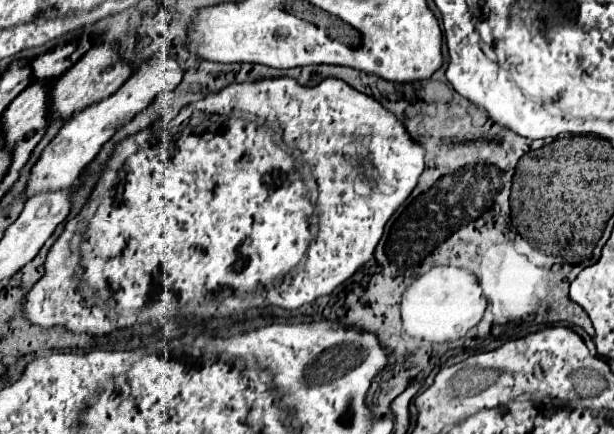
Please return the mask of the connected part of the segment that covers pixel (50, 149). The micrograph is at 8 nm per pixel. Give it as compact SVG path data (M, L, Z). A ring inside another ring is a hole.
M159 51L151 61L143 63L143 67L135 75L131 75L117 89L117 93L113 93L111 97L99 101L95 107L89 107L87 111L81 111L79 115L75 115L75 119L67 121L59 129L55 139L43 149L37 163L31 167L29 181L27 181L27 187L25 187L25 199L31 199L31 197L41 195L41 193L51 193L51 191L71 187L73 181L79 177L79 173L83 171L83 167L97 155L101 145L107 143L111 139L111 135L121 125L125 125L135 113L143 111L155 95L175 89L181 81L181 75L183 75L183 69L177 63L177 59L171 57L167 51ZM47 171L49 171L49 181L45 179Z

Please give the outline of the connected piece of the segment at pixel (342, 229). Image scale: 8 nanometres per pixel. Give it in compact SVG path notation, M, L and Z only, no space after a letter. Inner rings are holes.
M273 77L273 79L255 79L255 81L243 81L243 83L229 83L221 91L209 93L205 99L185 105L173 121L169 125L165 125L165 129L159 135L151 129L143 129L143 131L137 131L135 135L125 137L123 141L119 141L115 145L114 152L106 162L101 179L99 179L99 185L93 189L93 195L89 197L87 205L79 211L79 215L73 219L73 223L71 221L67 223L61 237L49 249L49 255L47 255L47 261L45 261L45 275L23 297L21 311L23 311L23 317L29 323L39 325L39 327L65 327L71 333L87 333L91 337L103 337L103 335L111 335L119 329L135 325L141 319L141 315L145 313L147 307L151 307L151 310L167 309L167 305L173 299L179 301L179 315L183 315L187 319L191 319L191 317L209 319L209 317L223 317L219 307L215 307L211 303L211 295L243 295L243 297L251 295L253 305L257 303L257 305L265 307L267 305L267 291L271 291L271 303L273 305L277 305L281 309L289 309L289 311L297 309L297 307L301 307L305 303L311 303L319 297L331 295L359 267L363 267L367 261L371 261L375 257L375 247L377 247L377 243L383 235L385 223L399 209L399 205L411 195L411 191L419 183L419 177L425 169L425 149L419 141L415 141L409 135L409 131L405 127L405 121L395 117L375 97L357 91L349 83L345 83L341 79L335 79L335 77L325 77L321 83L317 83L313 87L305 87L305 85L297 83L297 79L293 79L293 77ZM306 163L313 167L313 175L315 175L317 182L312 175L311 167ZM293 170L298 172L299 175L302 175L299 172L300 170L308 170L308 177L303 177L307 197L303 195L303 191L295 183ZM118 182L123 183L123 195L119 195L119 199L111 199L111 195L103 195L108 190L113 190ZM311 217L316 217L316 222L312 223ZM159 253L183 253L183 257L185 257L187 279L183 279L183 283L187 283L187 285L183 285L181 291L177 291L177 295L173 295L171 291L163 291L161 295L151 295L151 289L153 289L153 283L155 283L153 277L161 269L161 263L163 263ZM77 285L81 285L81 293L87 293L87 291L91 291L91 293L89 295L75 293Z

